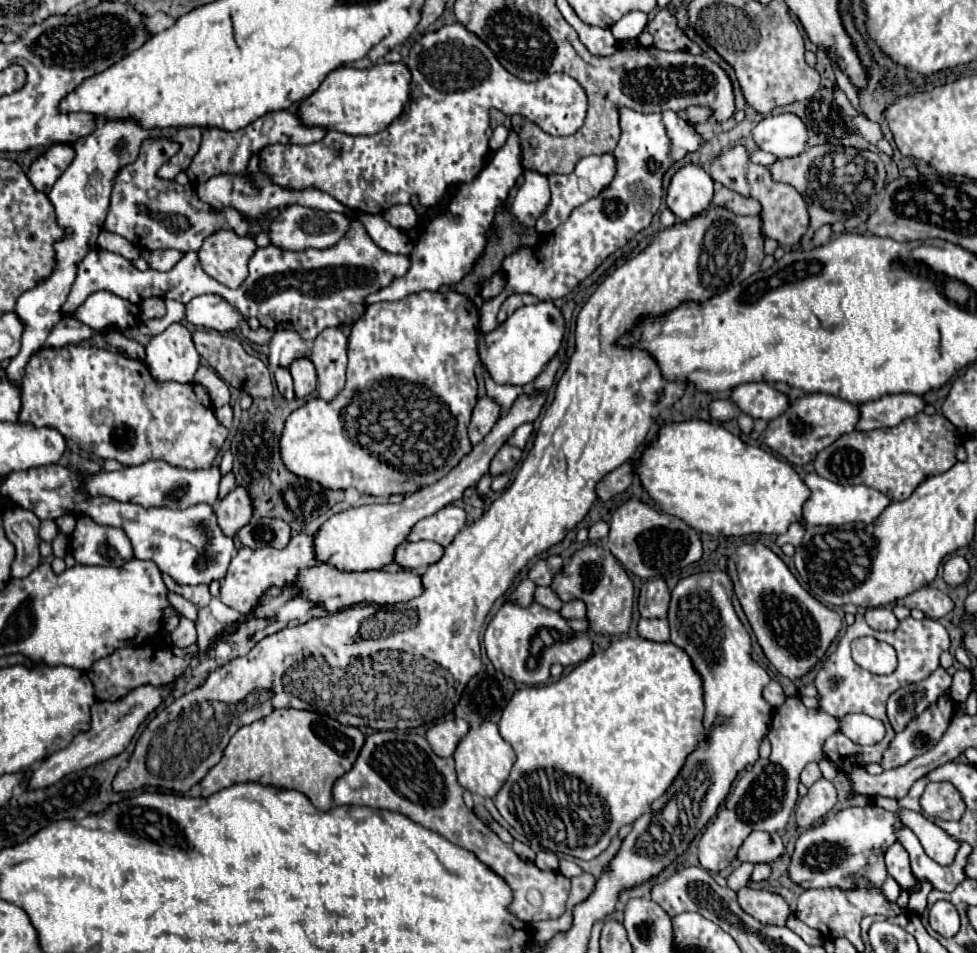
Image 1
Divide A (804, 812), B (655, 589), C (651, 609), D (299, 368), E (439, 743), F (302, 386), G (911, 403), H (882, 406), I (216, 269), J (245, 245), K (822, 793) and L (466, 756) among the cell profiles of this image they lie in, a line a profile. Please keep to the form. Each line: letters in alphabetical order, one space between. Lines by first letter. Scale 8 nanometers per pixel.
A K
B C
D F
E
G H
I J
L

